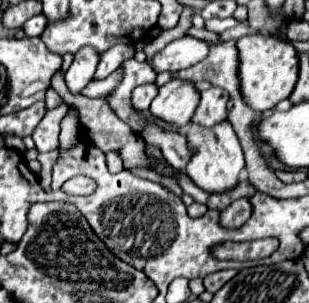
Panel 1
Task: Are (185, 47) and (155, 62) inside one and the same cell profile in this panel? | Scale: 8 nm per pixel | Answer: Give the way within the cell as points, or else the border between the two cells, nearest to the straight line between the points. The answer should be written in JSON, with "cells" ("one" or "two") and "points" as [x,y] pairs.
{"cells":"one","points":[[175,59]]}

